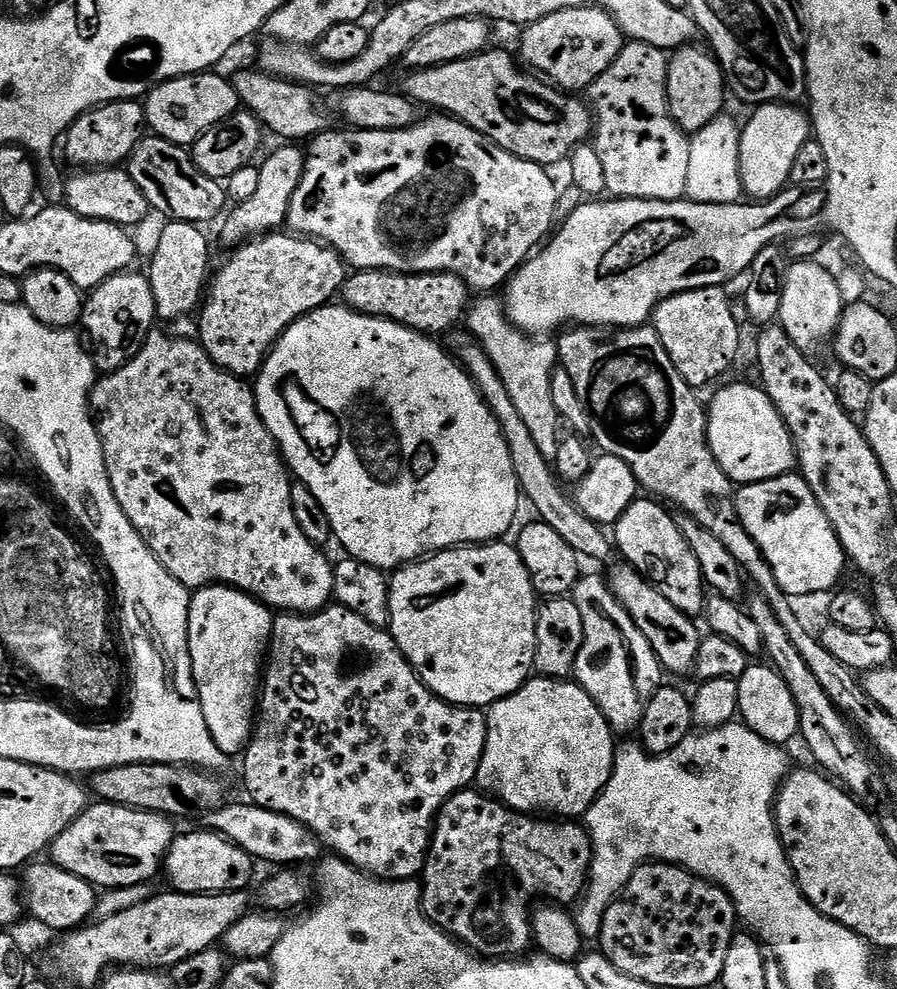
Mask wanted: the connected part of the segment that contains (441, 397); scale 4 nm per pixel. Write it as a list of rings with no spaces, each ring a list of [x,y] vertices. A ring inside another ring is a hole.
[[[325,306],[307,312],[294,321],[279,340],[272,345],[271,352],[264,359],[254,380],[256,408],[262,422],[276,439],[281,457],[290,469],[291,475],[304,484],[318,498],[326,518],[330,518],[333,537],[345,548],[353,560],[361,560],[375,568],[399,570],[429,554],[442,552],[461,546],[475,546],[499,541],[508,532],[508,527],[516,520],[516,511],[522,505],[520,483],[514,474],[514,462],[510,462],[510,446],[502,434],[498,418],[490,410],[476,389],[472,377],[460,367],[443,343],[436,344],[431,335],[415,332],[398,322],[383,320],[377,316],[367,316],[353,308]]]

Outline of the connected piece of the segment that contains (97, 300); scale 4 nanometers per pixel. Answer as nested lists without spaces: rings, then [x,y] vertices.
[[[136,270],[120,272],[91,289],[84,301],[82,328],[88,331],[87,339],[94,353],[97,373],[116,372],[129,364],[142,350],[146,338],[154,330],[155,324],[152,323],[157,320],[154,294],[147,275],[140,273],[139,276]]]

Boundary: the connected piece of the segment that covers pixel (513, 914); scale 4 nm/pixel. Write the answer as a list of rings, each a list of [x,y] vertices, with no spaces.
[[[479,790],[455,792],[436,816],[432,843],[424,860],[420,905],[432,924],[437,924],[452,939],[481,957],[520,958],[534,944],[530,911],[532,896],[545,896],[548,899],[545,901],[560,906],[575,905],[586,891],[591,866],[592,838],[583,823],[515,812]]]

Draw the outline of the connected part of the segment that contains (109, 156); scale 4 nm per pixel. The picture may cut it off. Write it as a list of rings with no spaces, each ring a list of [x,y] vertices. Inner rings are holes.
[[[139,99],[114,100],[79,116],[63,137],[62,152],[64,148],[69,162],[76,164],[72,166],[80,170],[120,166],[131,156],[134,146],[138,146],[145,132],[143,103]]]

